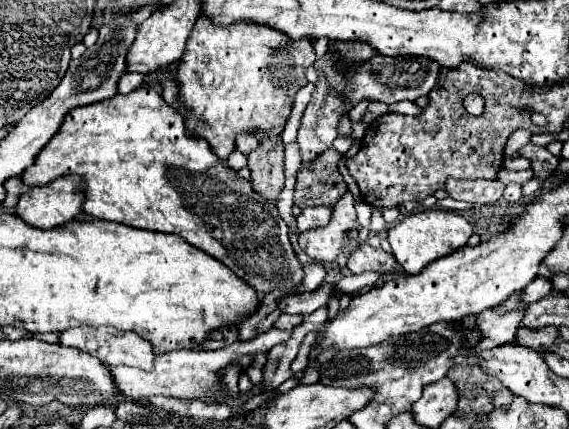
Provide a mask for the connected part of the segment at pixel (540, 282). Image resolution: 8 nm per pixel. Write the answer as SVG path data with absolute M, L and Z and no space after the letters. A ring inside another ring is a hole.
M537 276L529 282L527 288L523 288L519 292L519 298L523 298L523 302L537 302L539 298L547 296L551 292L551 278L543 278L543 276Z

